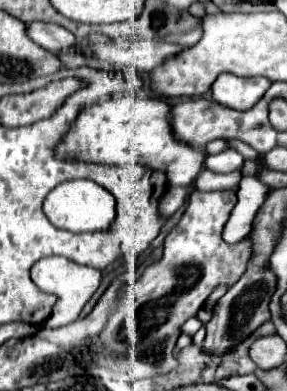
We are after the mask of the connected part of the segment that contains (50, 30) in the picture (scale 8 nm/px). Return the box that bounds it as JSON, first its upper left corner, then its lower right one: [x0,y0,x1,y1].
[28,23,78,53]

